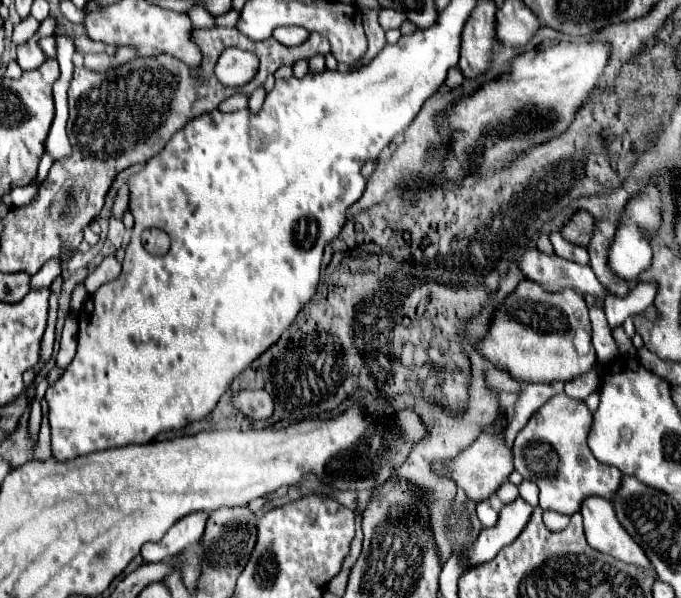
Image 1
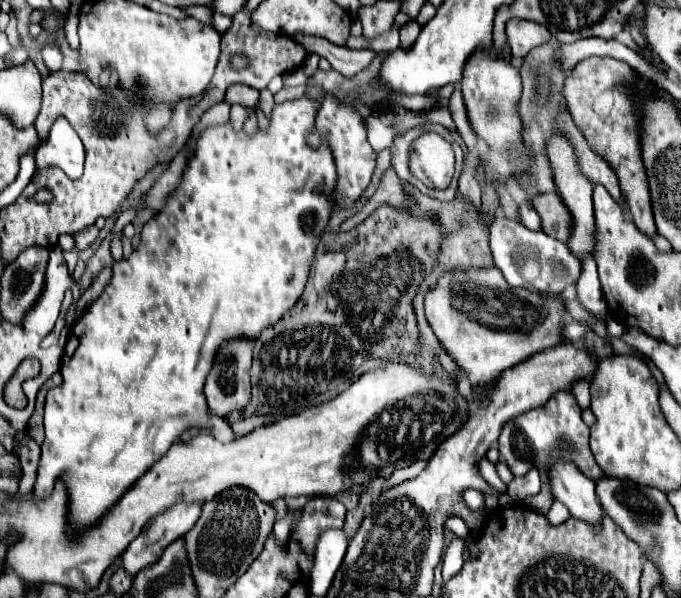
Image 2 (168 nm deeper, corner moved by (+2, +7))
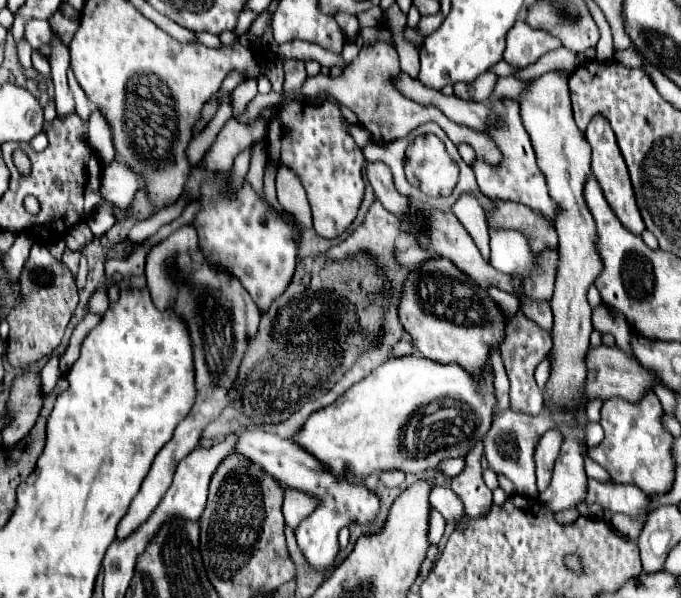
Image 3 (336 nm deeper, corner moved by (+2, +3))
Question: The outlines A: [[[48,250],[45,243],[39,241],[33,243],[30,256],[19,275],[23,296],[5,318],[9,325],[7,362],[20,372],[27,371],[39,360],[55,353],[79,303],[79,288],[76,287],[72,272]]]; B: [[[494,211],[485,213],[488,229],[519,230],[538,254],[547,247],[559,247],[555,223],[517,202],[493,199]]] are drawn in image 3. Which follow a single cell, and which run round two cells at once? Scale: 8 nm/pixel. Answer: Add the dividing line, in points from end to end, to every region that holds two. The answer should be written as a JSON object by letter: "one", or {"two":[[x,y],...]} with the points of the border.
{"A":"one","B":"one"}

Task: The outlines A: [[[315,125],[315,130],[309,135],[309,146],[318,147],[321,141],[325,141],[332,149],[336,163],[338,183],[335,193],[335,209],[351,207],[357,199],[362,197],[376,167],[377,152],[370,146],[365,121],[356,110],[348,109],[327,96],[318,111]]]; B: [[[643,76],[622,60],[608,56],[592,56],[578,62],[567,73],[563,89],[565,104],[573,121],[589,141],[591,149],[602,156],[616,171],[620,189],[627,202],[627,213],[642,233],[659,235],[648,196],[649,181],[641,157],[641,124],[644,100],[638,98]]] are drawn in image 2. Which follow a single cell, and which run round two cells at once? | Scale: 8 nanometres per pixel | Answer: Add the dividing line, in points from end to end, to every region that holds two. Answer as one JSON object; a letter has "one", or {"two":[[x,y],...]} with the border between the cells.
{"A":"one","B":"one"}

